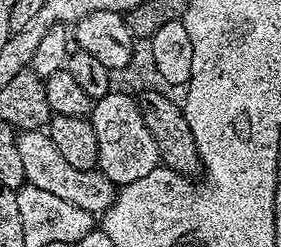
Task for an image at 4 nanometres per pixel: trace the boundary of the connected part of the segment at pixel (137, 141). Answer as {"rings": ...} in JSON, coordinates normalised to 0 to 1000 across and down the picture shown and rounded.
{"rings":[[[395,368],[377,393],[342,397],[324,445],[324,486],[338,514],[338,563],[352,575],[345,684],[367,709],[381,709],[381,725],[395,725],[406,753],[463,749],[480,741],[480,725],[509,725],[523,709],[537,709],[537,692],[566,680],[573,668],[566,595],[552,595],[552,563],[537,547],[537,530],[523,522],[523,498],[502,462],[498,421],[477,397],[470,409],[452,381],[416,377],[416,368]]]}

